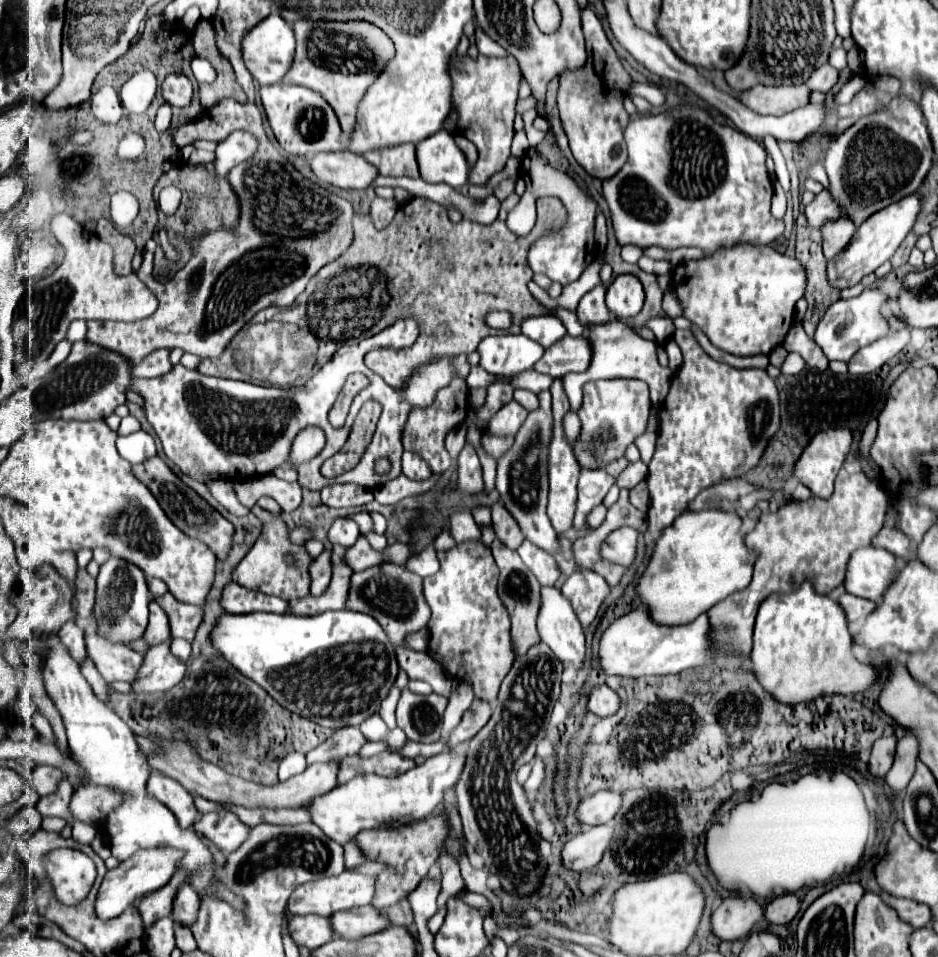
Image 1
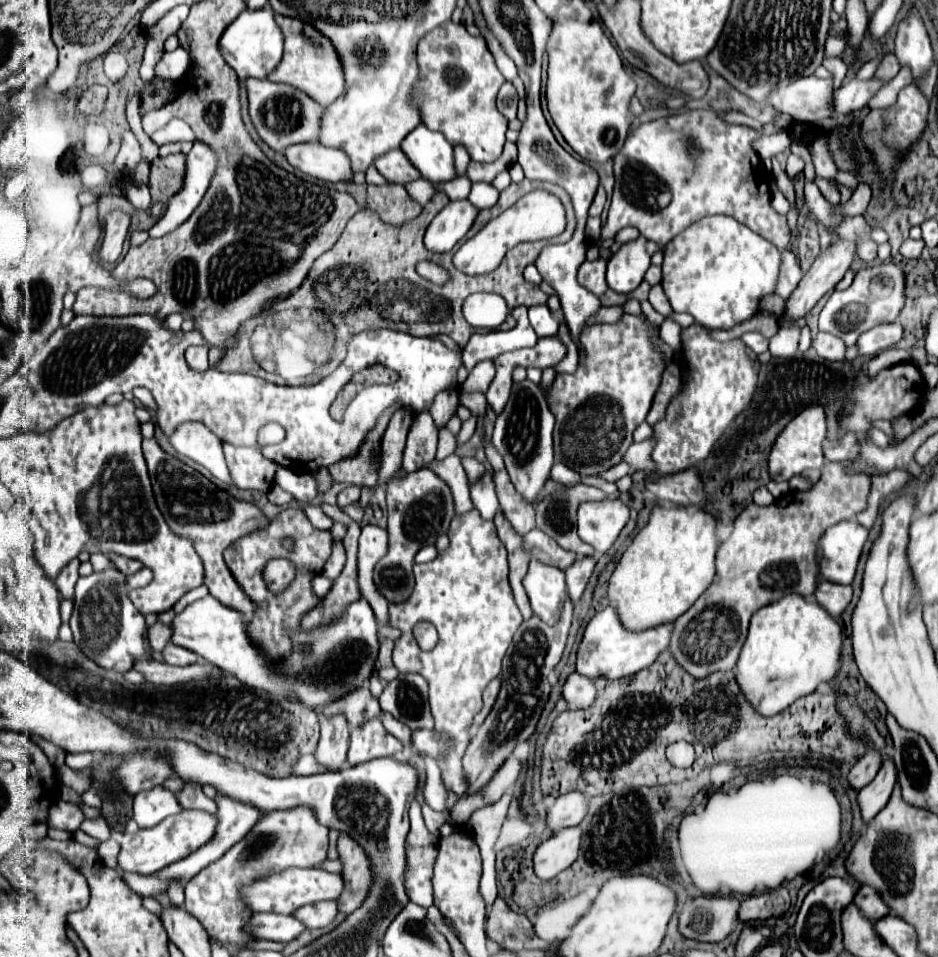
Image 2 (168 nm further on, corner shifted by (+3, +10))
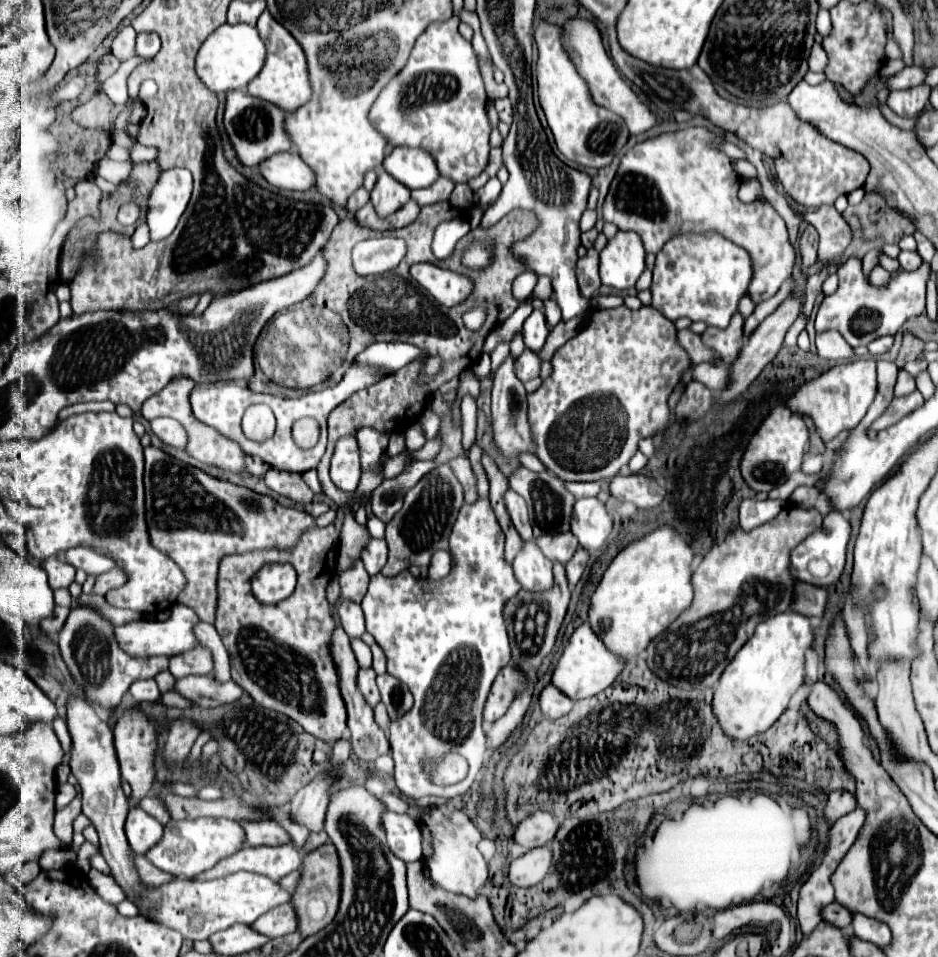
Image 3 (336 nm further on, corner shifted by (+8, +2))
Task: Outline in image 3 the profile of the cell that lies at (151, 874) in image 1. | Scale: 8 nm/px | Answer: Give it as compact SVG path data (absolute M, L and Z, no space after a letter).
M194 818L194 820L170 820L164 826L164 836L154 844L144 858L174 876L198 876L200 872L214 866L220 858L230 856L242 848L242 828L236 820L228 818Z

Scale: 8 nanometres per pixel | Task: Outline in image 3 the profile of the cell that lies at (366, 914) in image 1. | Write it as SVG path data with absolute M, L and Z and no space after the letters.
M292 904L280 906L278 910L270 910L270 914L264 914L254 924L262 934L270 934L270 938L286 936L292 932L298 932L298 914Z

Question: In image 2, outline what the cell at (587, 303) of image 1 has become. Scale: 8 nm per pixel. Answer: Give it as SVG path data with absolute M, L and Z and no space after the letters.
M601 256L593 262L585 260L579 268L579 284L585 286L589 292L593 292L595 296L601 296L607 290L607 282L605 282L605 264L607 260L603 260Z

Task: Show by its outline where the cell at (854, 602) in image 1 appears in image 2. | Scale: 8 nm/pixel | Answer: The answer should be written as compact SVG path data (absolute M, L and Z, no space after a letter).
M819 580L819 586L815 588L813 598L819 602L819 606L823 606L833 618L839 618L841 612L847 608L847 604L851 602L851 594L853 588L851 586L843 586L843 584L835 584L829 580Z

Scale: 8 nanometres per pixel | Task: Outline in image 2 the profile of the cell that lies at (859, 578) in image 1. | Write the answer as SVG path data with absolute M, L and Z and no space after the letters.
M855 520L837 522L829 530L825 530L823 538L819 538L819 570L821 570L821 578L825 578L829 582L837 582L837 584L851 584L865 540L867 540L867 528L863 528Z

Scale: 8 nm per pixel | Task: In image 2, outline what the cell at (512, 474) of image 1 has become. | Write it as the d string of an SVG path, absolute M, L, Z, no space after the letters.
M531 380L513 382L509 402L505 404L505 410L497 416L491 442L503 456L513 486L531 504L539 500L543 484L549 478L549 470L553 466L553 426L555 416L547 406L541 386L533 384Z

